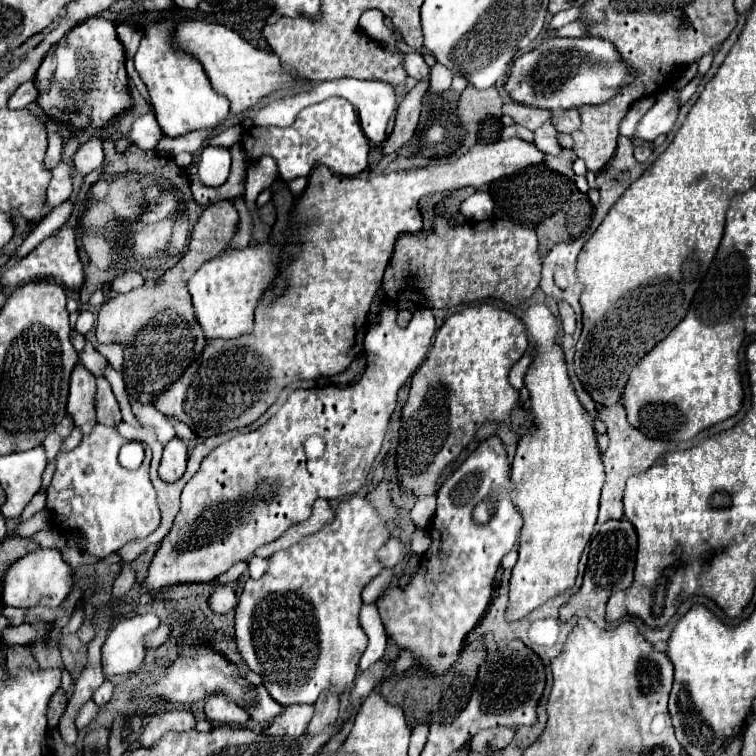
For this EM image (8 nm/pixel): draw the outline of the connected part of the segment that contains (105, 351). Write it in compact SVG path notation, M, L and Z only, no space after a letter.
M101 344L97 346L97 350L109 360L109 364L123 374L123 350L119 344Z

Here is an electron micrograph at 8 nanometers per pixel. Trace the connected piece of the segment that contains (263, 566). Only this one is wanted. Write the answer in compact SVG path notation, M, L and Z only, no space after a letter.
M253 556L253 558L249 560L249 576L251 576L251 578L261 578L265 570L267 570L267 560L263 560L263 558L259 558L259 556Z

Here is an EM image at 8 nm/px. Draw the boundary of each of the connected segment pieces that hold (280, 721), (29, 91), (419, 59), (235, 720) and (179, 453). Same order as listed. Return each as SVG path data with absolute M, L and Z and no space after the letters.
M299 704L299 706L287 706L279 718L275 718L263 732L267 734L289 734L289 736L301 736L307 730L307 724L313 718L313 706L311 704Z
M29 80L29 82L21 84L21 86L15 90L15 94L9 98L9 108L15 108L15 110L25 108L27 104L35 102L35 100L37 100L37 96L39 96L37 84L35 84L33 80Z
M409 52L409 54L403 54L403 66L407 70L409 76L413 76L415 80L421 80L425 76L429 76L429 66L425 64L423 56L417 54L417 52Z
M209 696L205 704L205 714L213 724L223 726L245 726L249 720L249 714L225 696Z
M173 438L165 450L159 464L159 478L165 482L175 482L183 476L187 464L187 444L179 438Z

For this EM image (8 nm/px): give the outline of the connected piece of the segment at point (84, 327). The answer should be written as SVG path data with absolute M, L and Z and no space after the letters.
M81 310L79 318L77 318L77 324L75 324L75 330L79 334L87 334L93 326L95 326L95 314L91 310Z

